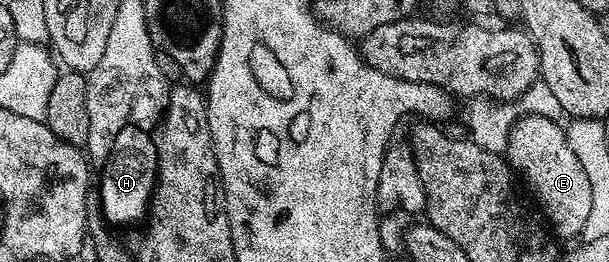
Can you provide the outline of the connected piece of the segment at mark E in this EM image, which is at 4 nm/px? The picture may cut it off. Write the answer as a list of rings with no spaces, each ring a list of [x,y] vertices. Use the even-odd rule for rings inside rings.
[[[523,115],[510,130],[506,158],[534,192],[555,235],[559,239],[579,237],[592,212],[592,186],[580,160],[569,147],[565,127],[552,118]]]

